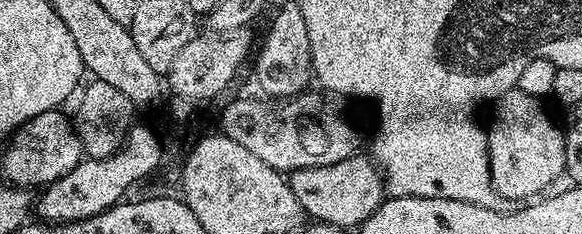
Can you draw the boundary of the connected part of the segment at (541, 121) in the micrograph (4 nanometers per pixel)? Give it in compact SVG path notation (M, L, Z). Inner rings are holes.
M516 88L503 95L496 103L493 123L489 130L487 126L489 171L493 187L502 199L536 199L542 192L550 189L548 186L557 177L565 174L565 136L562 127L553 123L545 105L542 99L527 96Z

